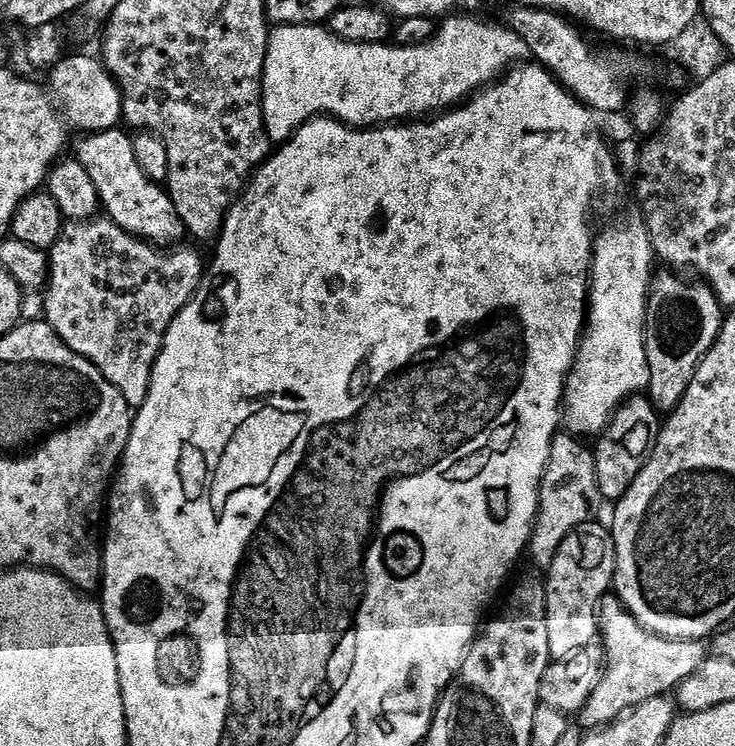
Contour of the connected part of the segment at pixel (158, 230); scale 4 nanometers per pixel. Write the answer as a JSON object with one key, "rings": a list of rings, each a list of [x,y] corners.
{"rings":[[[115,127],[105,132],[81,135],[76,144],[75,159],[86,168],[97,187],[107,219],[122,226],[130,235],[147,240],[149,244],[179,245],[186,233],[182,218],[178,218],[178,210],[174,210],[174,202],[159,183],[143,172],[135,154],[133,137],[127,131],[120,131],[119,127]]]}

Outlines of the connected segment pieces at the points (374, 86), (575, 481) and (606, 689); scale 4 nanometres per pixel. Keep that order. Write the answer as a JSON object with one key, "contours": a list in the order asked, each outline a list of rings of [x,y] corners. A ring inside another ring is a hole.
{"contours":[[[[453,14],[437,27],[425,44],[402,48],[391,43],[383,44],[355,44],[338,38],[327,27],[318,24],[281,24],[271,29],[268,37],[268,49],[266,50],[266,62],[264,63],[264,129],[268,131],[268,139],[273,145],[279,146],[291,138],[298,129],[313,118],[331,118],[341,120],[343,124],[350,124],[354,128],[370,128],[373,126],[387,126],[397,122],[416,122],[421,118],[431,117],[433,114],[443,113],[457,106],[463,105],[473,94],[481,91],[485,86],[501,79],[517,62],[529,59],[529,51],[526,42],[510,27],[500,24],[486,24],[470,14]]],[[[566,432],[552,439],[551,456],[540,484],[539,514],[533,524],[528,551],[542,570],[549,569],[564,539],[591,519],[594,506],[600,502],[595,453],[583,444]]],[[[615,594],[606,595],[600,603],[598,632],[602,637],[607,663],[597,688],[578,713],[585,730],[604,729],[648,699],[667,697],[680,687],[681,682],[690,678],[690,674],[697,672],[710,656],[709,649],[701,641],[668,640],[665,636],[647,632],[625,610],[624,603]]]]}

